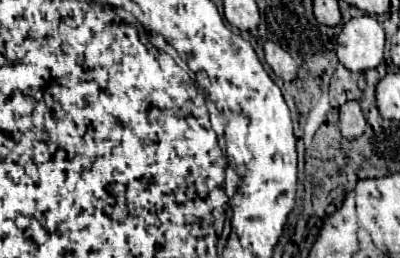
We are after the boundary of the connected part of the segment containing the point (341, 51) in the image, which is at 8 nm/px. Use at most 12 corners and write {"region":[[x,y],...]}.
{"region":[[374,16],[344,24],[338,60],[352,72],[376,68],[384,30]]}

